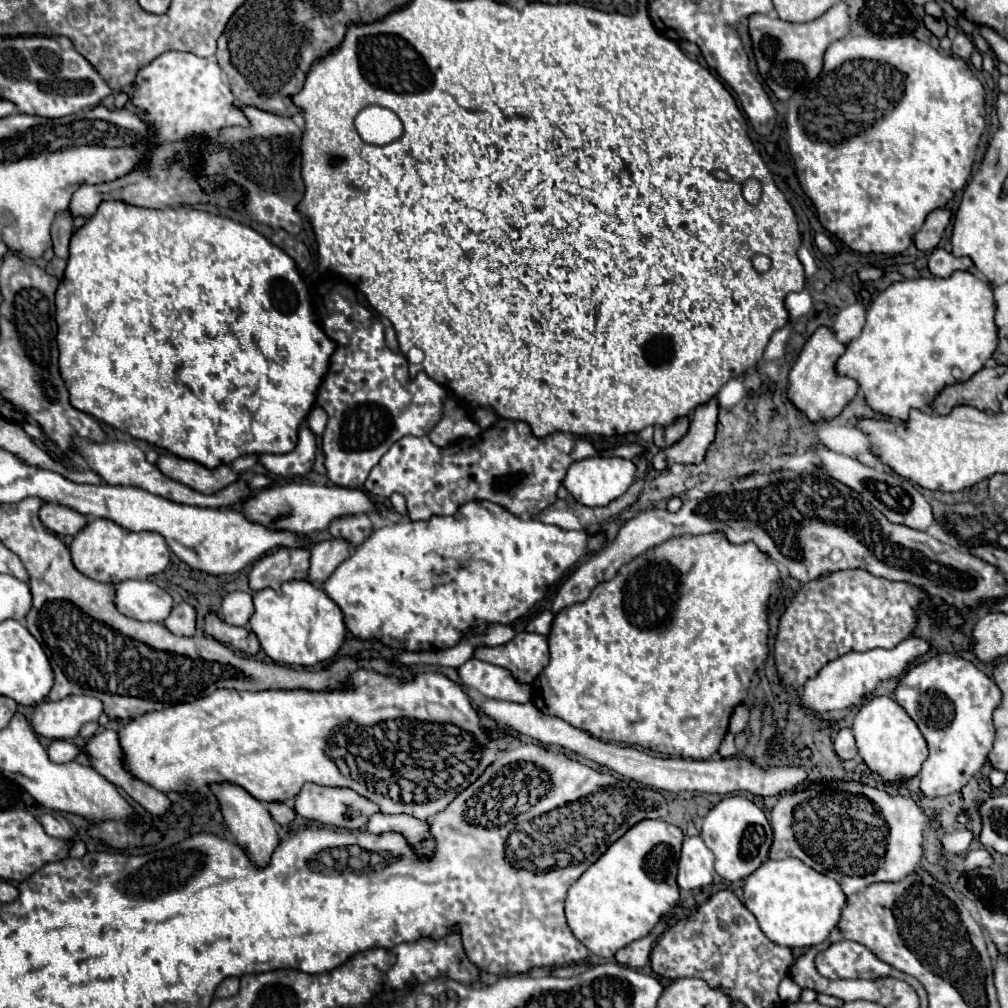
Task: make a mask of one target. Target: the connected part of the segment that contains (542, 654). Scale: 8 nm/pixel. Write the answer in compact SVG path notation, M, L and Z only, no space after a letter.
M518 632L506 644L478 646L474 658L510 670L518 684L530 684L550 660L548 640L542 634Z

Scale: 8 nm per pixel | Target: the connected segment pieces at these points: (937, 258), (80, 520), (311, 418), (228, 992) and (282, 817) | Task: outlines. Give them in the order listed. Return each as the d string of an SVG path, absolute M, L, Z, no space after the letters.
M936 248L932 252L932 256L928 258L928 270L938 278L948 278L956 270L974 272L974 262L968 256L958 258L958 256L954 256L942 248Z
M42 504L40 522L58 536L74 536L86 526L86 518L62 504Z
M314 406L312 412L308 414L306 422L308 422L310 430L312 430L316 436L322 436L322 432L324 432L324 428L326 428L326 422L328 422L328 414L326 414L320 406Z
M226 978L216 990L216 998L230 998L230 996L234 996L238 992L238 988L240 988L238 978Z
M272 802L268 810L270 810L272 818L274 818L274 820L276 820L280 826L292 824L292 822L294 822L294 818L296 818L294 810L292 810L292 808L288 808L286 804L278 804L278 802Z

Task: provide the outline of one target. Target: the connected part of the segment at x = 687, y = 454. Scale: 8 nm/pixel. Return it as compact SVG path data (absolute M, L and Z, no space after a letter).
M710 400L708 404L696 408L688 434L674 446L660 450L652 458L652 466L656 470L666 470L672 464L700 464L706 454L706 448L716 434L716 414L716 400Z

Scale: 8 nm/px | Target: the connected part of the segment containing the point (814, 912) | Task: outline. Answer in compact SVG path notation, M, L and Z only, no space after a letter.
M800 858L766 860L752 876L744 880L744 906L754 914L768 940L788 948L808 948L824 942L840 920L846 894L840 884L824 876Z

